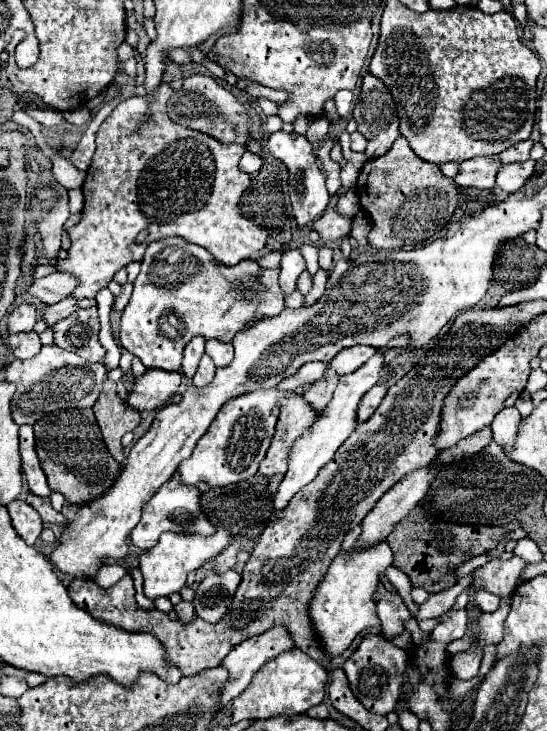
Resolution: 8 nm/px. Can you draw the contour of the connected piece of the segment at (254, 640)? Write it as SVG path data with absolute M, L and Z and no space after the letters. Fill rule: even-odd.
M274 626L268 632L246 638L242 644L230 650L222 666L228 668L230 678L224 682L222 702L230 702L238 696L252 680L252 676L278 654L292 650L296 644L286 626Z

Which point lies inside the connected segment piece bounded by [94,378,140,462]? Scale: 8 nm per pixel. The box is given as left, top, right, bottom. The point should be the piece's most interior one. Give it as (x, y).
(115, 418)

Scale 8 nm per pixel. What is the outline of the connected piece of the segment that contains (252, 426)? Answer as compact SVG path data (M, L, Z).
M270 388L228 400L216 414L216 420L210 424L206 434L198 440L192 456L180 462L178 470L182 474L182 480L186 484L206 482L210 486L228 486L256 474L274 436L274 426L278 420L276 400L280 400L282 396L292 396L292 392Z

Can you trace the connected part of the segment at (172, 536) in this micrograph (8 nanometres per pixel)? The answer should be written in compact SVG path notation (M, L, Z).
M218 528L212 536L200 536L200 534L176 534L176 532L164 532L158 540L158 544L150 550L146 550L140 556L140 570L144 574L144 594L152 600L160 596L170 596L172 592L178 592L186 584L186 576L190 572L196 572L202 568L208 560L218 556L232 540L234 536Z

